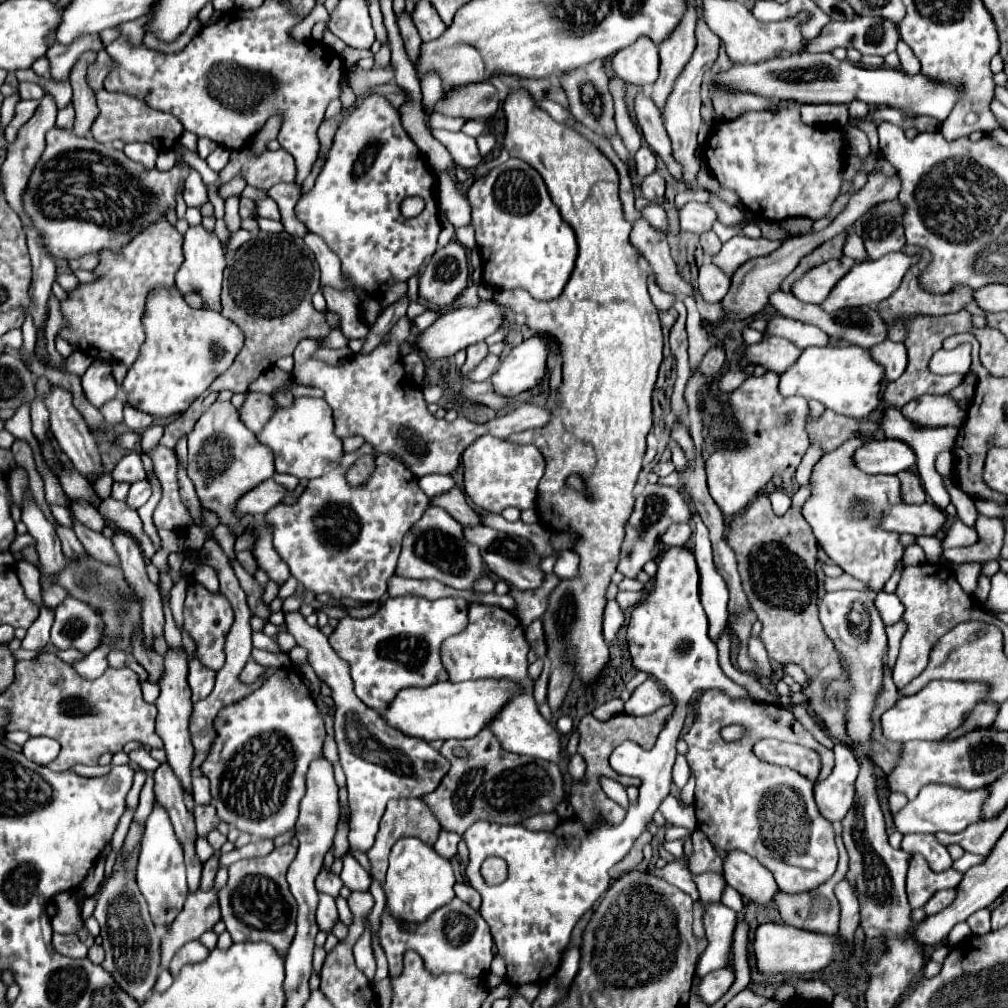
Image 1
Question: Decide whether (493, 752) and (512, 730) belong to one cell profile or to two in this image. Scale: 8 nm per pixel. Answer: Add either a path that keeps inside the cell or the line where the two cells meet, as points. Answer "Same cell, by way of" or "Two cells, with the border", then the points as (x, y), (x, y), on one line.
Two cells, with the border (488, 727), (498, 737), (502, 748), (505, 748), (508, 752), (533, 756), (534, 758), (558, 764)

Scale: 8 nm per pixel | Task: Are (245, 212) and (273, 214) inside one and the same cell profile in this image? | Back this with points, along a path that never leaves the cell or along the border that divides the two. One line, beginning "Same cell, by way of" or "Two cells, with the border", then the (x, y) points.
Two cells, with the border (241, 196), (245, 196), (246, 198), (249, 198), (250, 200), (253, 200), (256, 203), (258, 217)

